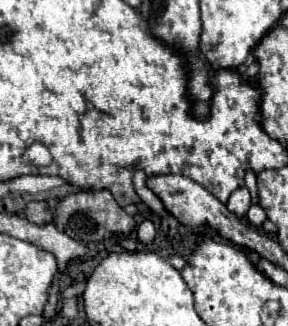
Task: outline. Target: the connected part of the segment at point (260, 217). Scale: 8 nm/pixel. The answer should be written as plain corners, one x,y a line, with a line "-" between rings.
251,205
249,213
247,213
247,219
249,219
249,223
251,223
251,225
261,227
261,225
263,225
263,221
265,221
267,217
265,217
265,211
263,211
263,207
261,207
261,205

